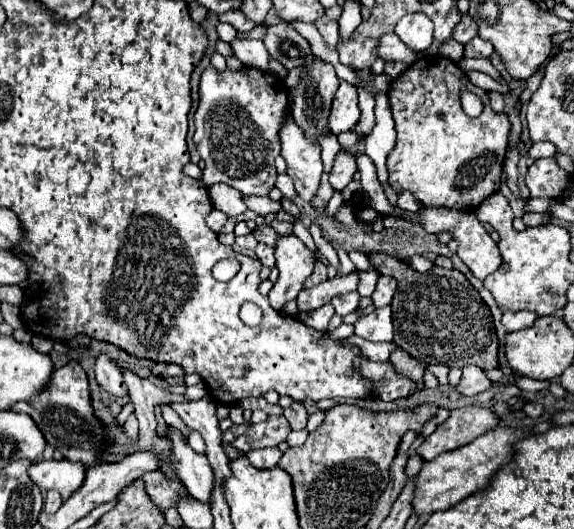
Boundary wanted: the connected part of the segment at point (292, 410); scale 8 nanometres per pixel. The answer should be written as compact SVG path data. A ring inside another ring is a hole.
M292 403L288 409L284 409L284 417L288 419L290 427L292 429L304 429L306 427L306 421L308 421L308 413L304 409L302 403Z

